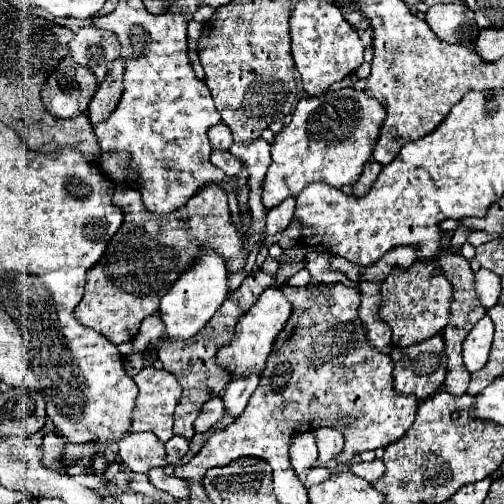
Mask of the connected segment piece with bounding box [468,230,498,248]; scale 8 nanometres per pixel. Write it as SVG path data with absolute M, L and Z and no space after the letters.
M478 230L478 232L472 232L472 234L468 236L468 242L476 248L476 246L480 246L480 244L486 244L486 242L494 240L494 238L498 238L498 234L488 234L488 232Z

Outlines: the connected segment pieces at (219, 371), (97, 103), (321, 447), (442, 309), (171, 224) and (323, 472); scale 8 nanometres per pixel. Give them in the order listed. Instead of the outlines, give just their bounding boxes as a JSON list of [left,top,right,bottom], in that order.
[[160,250,306,440],[88,58,124,124],[314,428,344,462],[378,260,448,348],[74,184,248,344],[306,468,330,486]]

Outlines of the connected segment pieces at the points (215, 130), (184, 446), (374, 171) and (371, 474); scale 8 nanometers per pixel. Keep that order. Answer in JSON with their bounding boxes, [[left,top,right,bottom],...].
[[210,122,232,150],[166,438,188,464],[354,158,382,196],[352,459,385,482]]

